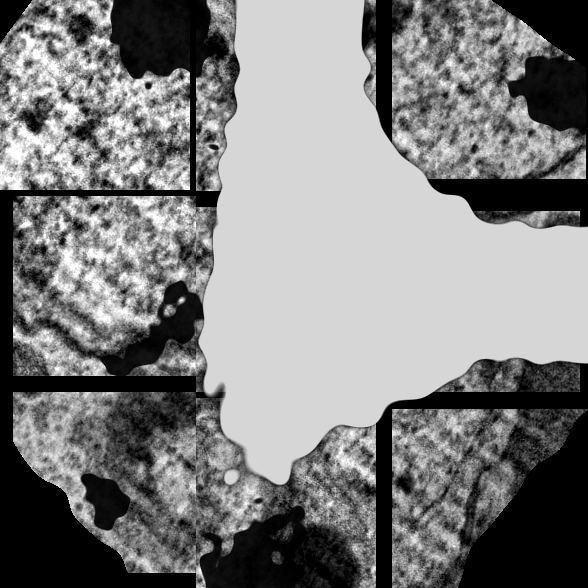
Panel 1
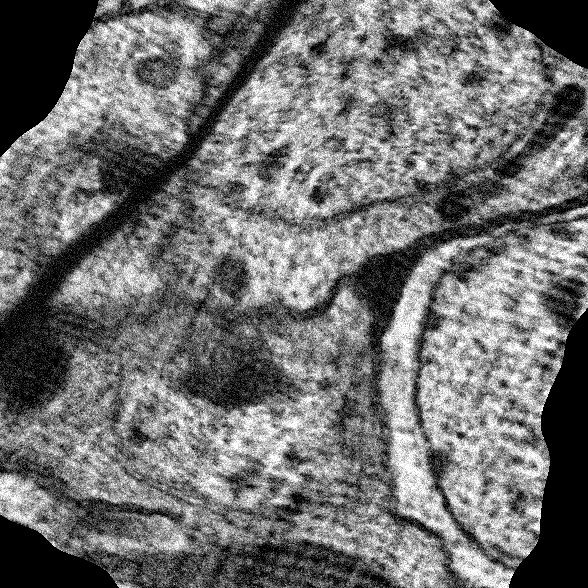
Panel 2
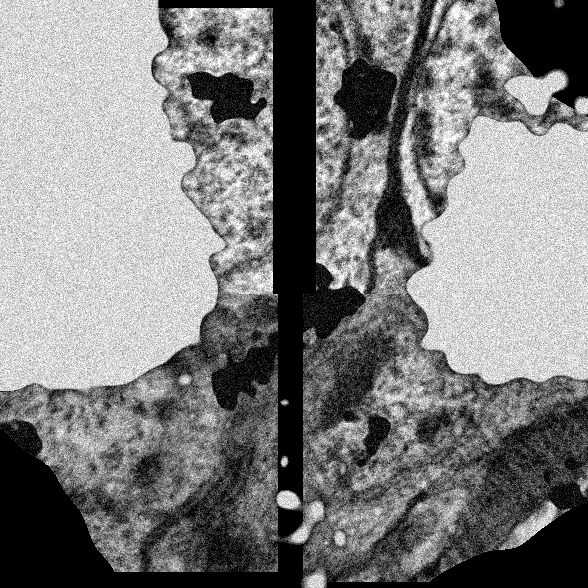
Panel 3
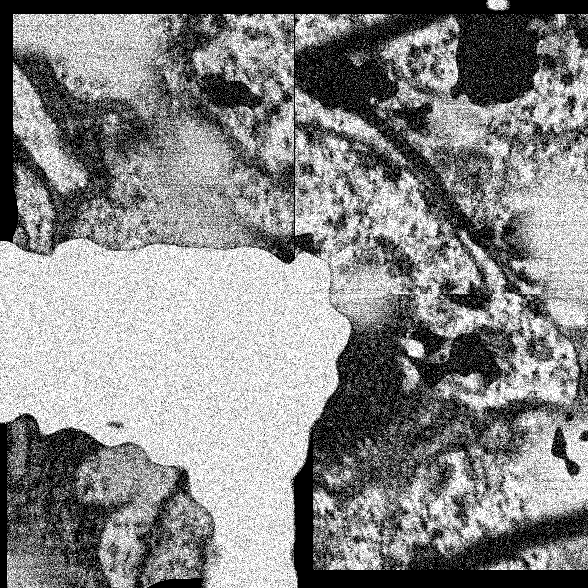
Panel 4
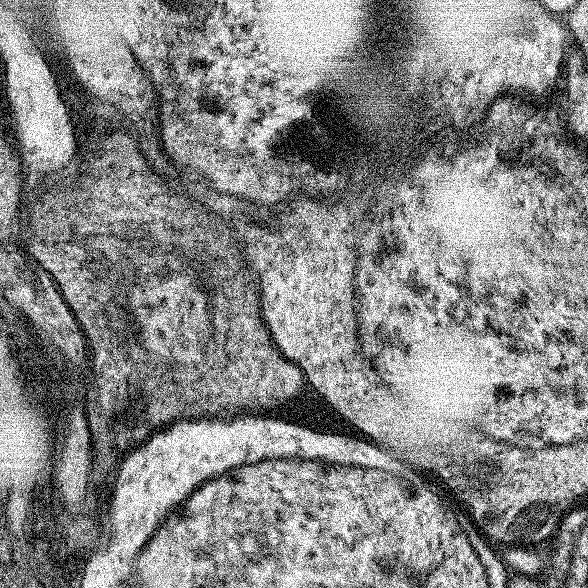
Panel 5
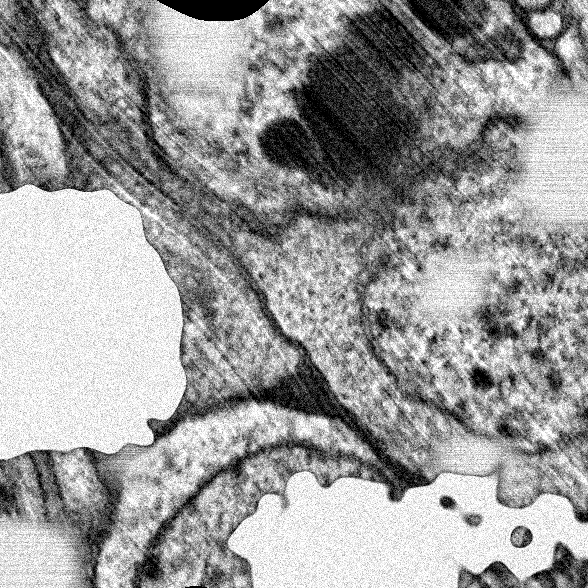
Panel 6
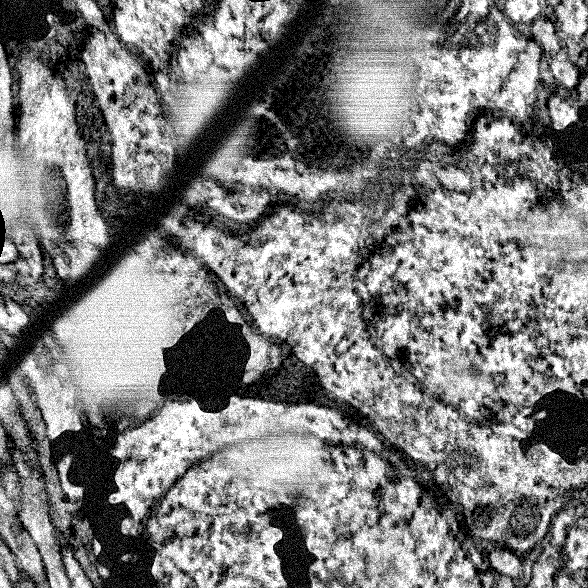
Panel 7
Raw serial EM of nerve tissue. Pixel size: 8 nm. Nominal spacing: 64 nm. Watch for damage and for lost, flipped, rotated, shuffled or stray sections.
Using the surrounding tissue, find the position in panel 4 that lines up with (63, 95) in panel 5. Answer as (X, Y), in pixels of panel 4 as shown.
(62, 120)

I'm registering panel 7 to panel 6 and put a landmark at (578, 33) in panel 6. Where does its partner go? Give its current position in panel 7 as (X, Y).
(556, 17)

